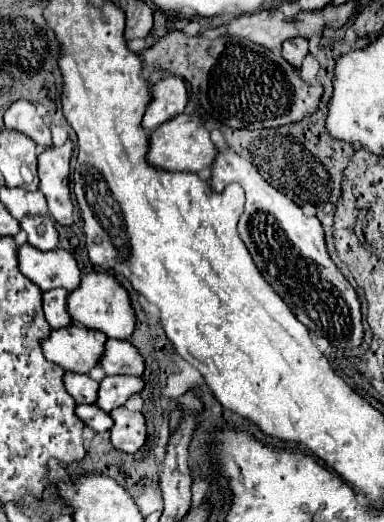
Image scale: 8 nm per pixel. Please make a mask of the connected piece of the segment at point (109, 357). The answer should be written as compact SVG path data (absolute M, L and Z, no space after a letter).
M108 340L100 368L106 374L142 374L144 358L128 340Z

